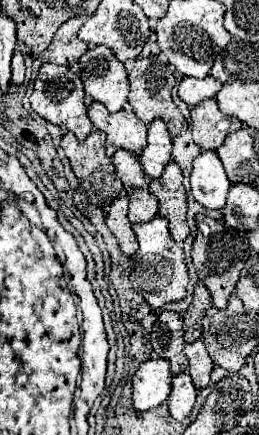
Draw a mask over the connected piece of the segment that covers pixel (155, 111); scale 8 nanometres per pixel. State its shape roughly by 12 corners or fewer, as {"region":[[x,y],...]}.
{"region":[[139,57],[129,69],[129,103],[151,123],[161,117],[171,135],[187,121],[171,99],[167,63]]}

